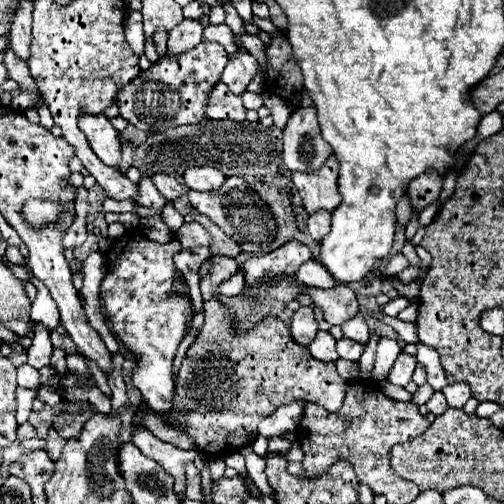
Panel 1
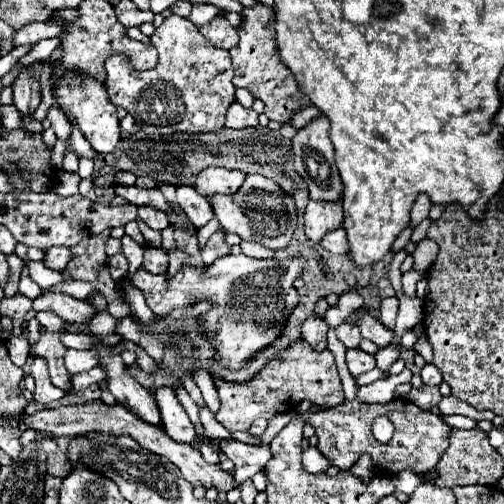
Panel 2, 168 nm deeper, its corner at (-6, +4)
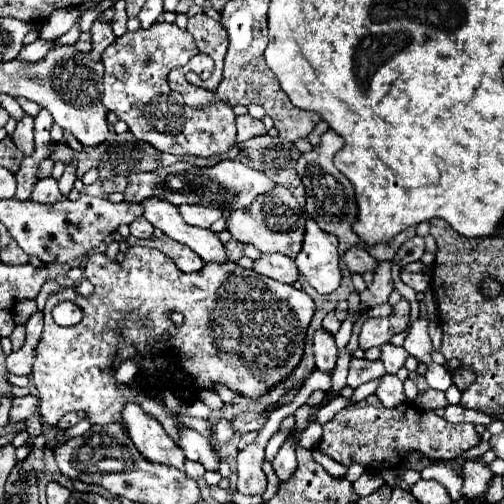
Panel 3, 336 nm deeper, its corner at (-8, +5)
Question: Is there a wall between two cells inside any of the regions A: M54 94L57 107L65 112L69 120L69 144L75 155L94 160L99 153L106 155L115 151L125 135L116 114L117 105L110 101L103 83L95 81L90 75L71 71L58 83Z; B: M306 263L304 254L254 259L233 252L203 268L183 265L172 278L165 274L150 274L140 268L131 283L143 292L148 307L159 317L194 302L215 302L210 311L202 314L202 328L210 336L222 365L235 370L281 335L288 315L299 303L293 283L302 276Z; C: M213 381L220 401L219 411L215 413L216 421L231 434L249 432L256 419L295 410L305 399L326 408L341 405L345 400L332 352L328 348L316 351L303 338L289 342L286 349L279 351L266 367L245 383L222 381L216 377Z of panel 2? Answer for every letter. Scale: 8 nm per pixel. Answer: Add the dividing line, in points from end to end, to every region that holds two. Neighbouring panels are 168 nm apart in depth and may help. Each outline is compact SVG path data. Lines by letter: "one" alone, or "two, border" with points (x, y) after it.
A: two, border (67, 116), (74, 122), (98, 153)
B: one
C: one

